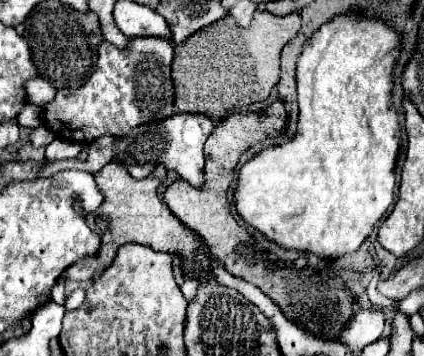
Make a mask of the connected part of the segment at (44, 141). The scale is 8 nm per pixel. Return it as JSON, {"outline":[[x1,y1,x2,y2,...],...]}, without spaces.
{"outline":[[38,126,38,128,34,128,34,130,30,132,30,142,32,142,32,146,36,146,36,148,48,146,54,138,56,138,54,132,50,132,46,126]]}

